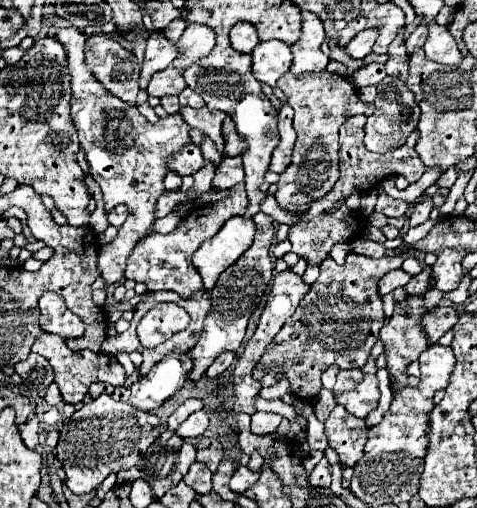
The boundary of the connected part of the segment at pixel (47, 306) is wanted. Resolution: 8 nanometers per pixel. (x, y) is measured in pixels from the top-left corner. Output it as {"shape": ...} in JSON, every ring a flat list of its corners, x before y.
{"shape":[[44,292,40,296,40,326,44,332,52,332,62,338,78,338,84,334,82,320,66,308,62,296,56,292]]}

